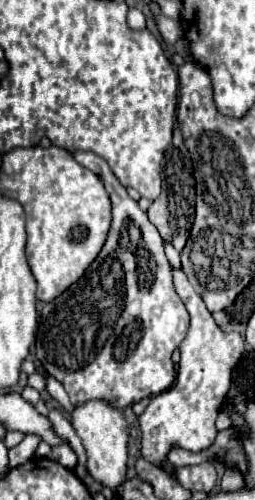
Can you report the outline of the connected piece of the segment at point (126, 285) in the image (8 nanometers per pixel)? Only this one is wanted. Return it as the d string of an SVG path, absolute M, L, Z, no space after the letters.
M83 151L73 153L73 157L79 165L93 171L103 181L113 205L113 221L101 253L89 265L85 275L63 295L43 305L35 349L37 359L43 363L47 373L65 387L73 405L103 397L123 409L125 405L133 405L143 397L151 397L171 387L171 381L175 381L171 355L187 335L189 315L185 315L185 305L173 289L171 265L163 253L163 239L155 225L147 219L147 213L141 211L137 201L127 195L125 187L111 173L107 161L95 153Z

